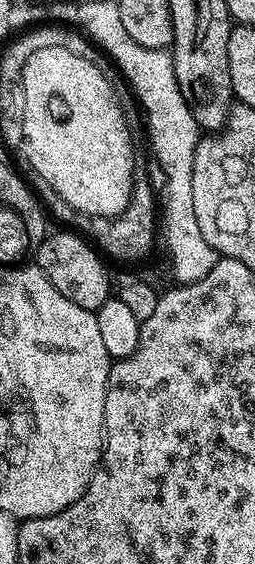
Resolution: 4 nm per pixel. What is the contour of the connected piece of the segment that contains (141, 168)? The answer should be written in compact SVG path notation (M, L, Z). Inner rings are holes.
M142 162L134 165L134 181L128 198L128 206L118 216L76 214L74 209L66 205L64 198L60 198L60 194L56 194L56 190L52 190L52 186L48 186L48 182L44 182L44 178L40 178L40 174L35 172L29 173L28 183L34 189L38 199L41 200L42 207L46 209L47 213L53 219L55 216L62 223L59 225L69 226L79 234L85 233L111 261L113 261L112 259L142 260L153 250L154 236L156 240L160 232L160 200L156 195L156 188L154 192L153 186L150 185L150 176L146 173L146 168Z

